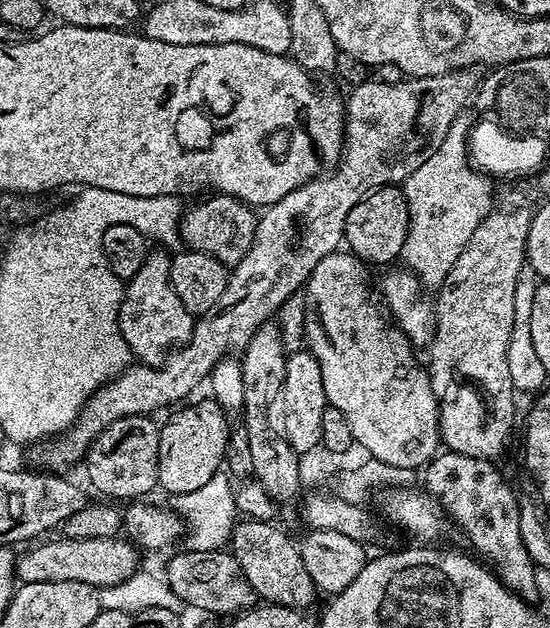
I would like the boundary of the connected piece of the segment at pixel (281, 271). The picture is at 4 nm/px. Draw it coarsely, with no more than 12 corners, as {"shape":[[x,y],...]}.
{"shape":[[479,69],[364,82],[331,172],[256,219],[222,300],[163,366],[129,365],[32,458],[68,472],[106,427],[183,403],[422,168]]}

